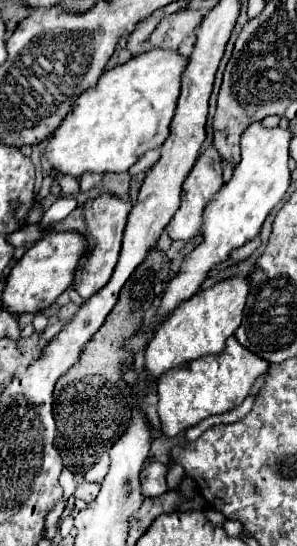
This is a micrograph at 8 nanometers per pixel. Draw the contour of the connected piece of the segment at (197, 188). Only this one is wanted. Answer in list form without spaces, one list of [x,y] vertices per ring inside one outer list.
[[[210,146],[210,148],[206,148],[198,156],[192,172],[188,174],[188,178],[182,184],[182,202],[180,202],[180,208],[176,210],[174,218],[166,226],[166,230],[168,230],[172,240],[192,240],[194,236],[200,234],[202,212],[204,212],[206,204],[220,192],[220,186],[222,186],[222,158],[220,158],[218,150],[214,150],[214,146]]]

